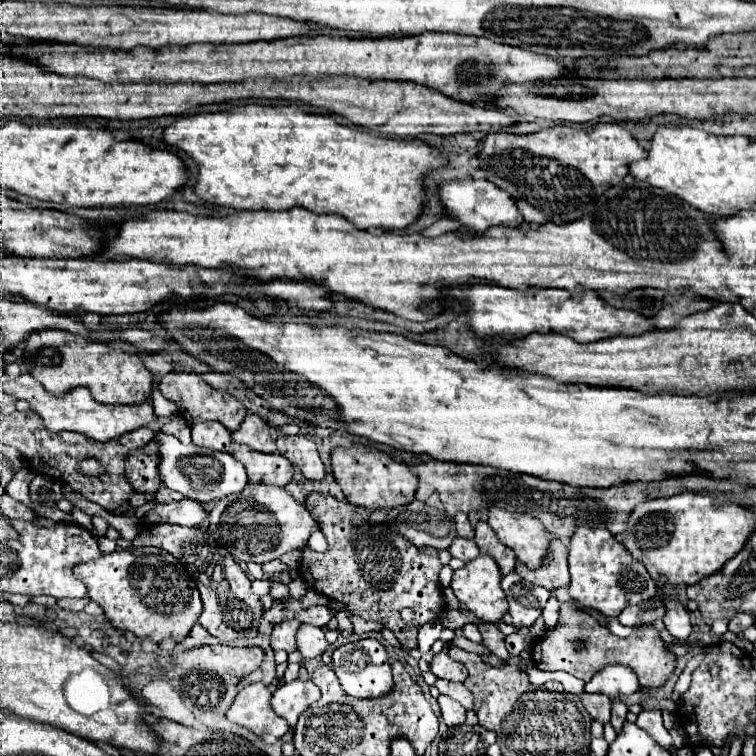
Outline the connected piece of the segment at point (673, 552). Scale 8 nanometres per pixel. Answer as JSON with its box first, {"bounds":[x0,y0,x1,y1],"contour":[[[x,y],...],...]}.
{"bounds":[623,492,755,584],"contour":[[[683,492],[671,498],[653,498],[635,508],[635,512],[629,518],[627,524],[627,538],[623,546],[631,552],[635,560],[639,560],[647,572],[653,576],[655,582],[661,584],[697,584],[701,578],[715,574],[733,554],[745,546],[745,540],[755,532],[755,516],[749,508],[739,504],[721,504],[709,494],[697,494],[697,492]]]}

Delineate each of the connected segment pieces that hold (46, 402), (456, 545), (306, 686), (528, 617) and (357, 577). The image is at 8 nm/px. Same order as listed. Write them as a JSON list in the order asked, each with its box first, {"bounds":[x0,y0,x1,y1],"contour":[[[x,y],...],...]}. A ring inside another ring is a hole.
[{"bounds":[1,374,149,442],"contour":[[[21,374],[19,378],[5,382],[1,388],[17,400],[27,400],[31,404],[31,408],[43,418],[49,432],[69,430],[69,432],[85,434],[87,438],[97,440],[97,442],[107,442],[107,440],[119,438],[125,432],[131,432],[131,430],[137,430],[137,428],[143,428],[149,424],[149,402],[133,404],[133,406],[99,404],[91,398],[89,390],[85,390],[85,388],[73,388],[73,390],[69,390],[69,394],[63,394],[57,398],[57,396],[49,394],[31,374]]]},{"bounds":[449,538,479,562],"contour":[[[455,538],[453,544],[449,546],[449,552],[453,558],[459,558],[463,562],[471,562],[473,558],[479,556],[479,548],[473,540],[467,540],[467,538]]]},{"bounds":[271,680,321,726],"contour":[[[293,680],[279,686],[271,698],[273,710],[283,716],[289,726],[297,724],[297,718],[321,698],[319,688],[311,680]]]},{"bounds":[501,572,549,628],"contour":[[[515,572],[503,576],[501,588],[507,594],[509,614],[513,616],[513,626],[517,628],[533,626],[533,622],[541,616],[545,602],[549,600],[549,590],[543,586],[525,582],[523,578],[517,578]]]},{"bounds":[301,492,445,648],"contour":[[[311,492],[305,506],[329,542],[329,552],[325,554],[313,550],[303,552],[301,576],[307,580],[307,586],[345,604],[351,614],[363,620],[383,622],[405,648],[417,648],[417,630],[423,624],[437,620],[445,608],[439,584],[441,562],[437,558],[437,550],[431,546],[417,548],[409,540],[401,538],[401,534],[395,536],[389,528],[369,526],[365,516],[353,504],[337,500],[331,494]],[[403,608],[411,608],[415,612],[411,624],[401,620]]]}]

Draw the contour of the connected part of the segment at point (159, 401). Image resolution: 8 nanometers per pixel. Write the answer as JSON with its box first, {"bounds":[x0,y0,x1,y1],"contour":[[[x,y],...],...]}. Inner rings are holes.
{"bounds":[151,388,177,418],"contour":[[[153,388],[153,394],[151,394],[151,402],[153,402],[153,408],[155,408],[155,414],[159,418],[171,418],[177,414],[177,408],[173,402],[169,402],[165,396],[161,396],[161,392],[157,388]]]}

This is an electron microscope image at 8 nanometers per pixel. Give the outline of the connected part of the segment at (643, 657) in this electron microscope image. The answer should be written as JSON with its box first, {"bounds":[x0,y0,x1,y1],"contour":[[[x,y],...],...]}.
{"bounds":[531,612,675,690],"contour":[[[587,612],[585,624],[561,624],[539,638],[531,648],[531,656],[539,670],[565,670],[583,682],[589,682],[591,676],[603,670],[607,664],[625,664],[639,676],[641,688],[647,690],[661,688],[675,672],[675,654],[667,650],[667,644],[653,626],[641,626],[631,636],[619,638]]]}

